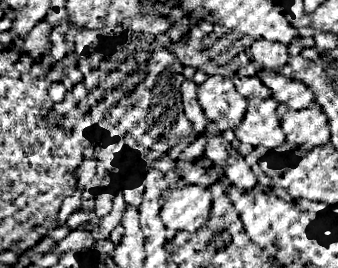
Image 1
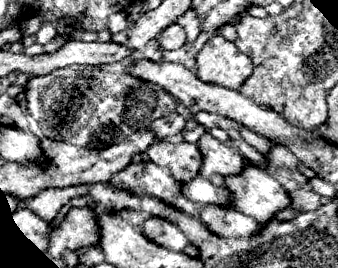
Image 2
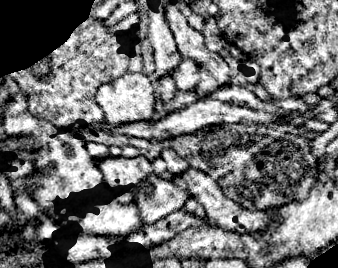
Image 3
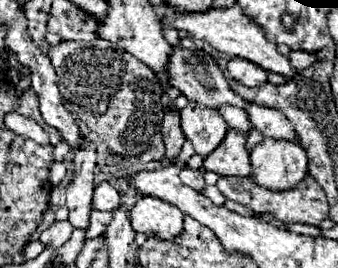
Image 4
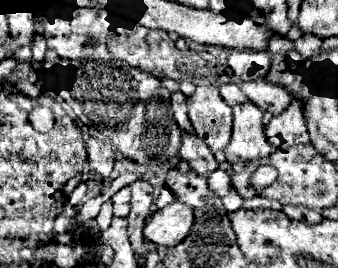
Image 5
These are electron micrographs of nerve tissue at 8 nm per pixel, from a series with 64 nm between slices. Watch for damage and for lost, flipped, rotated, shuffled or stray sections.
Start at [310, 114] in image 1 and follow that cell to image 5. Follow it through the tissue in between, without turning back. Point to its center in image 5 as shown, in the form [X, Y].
[287, 130]

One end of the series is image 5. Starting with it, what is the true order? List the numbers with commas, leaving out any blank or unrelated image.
5, 1, 4, 2, 3

